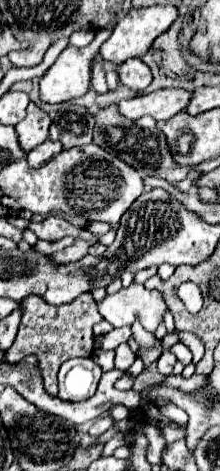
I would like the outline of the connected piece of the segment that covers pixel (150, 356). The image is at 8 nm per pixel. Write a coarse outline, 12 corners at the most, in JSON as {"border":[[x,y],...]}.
{"border":[[132,325],[134,341],[142,349],[140,359],[146,365],[164,351],[156,335]]}

